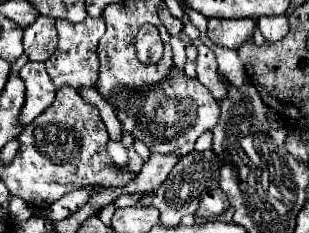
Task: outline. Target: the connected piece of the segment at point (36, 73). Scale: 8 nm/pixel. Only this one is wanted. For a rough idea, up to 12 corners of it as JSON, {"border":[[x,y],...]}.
{"border":[[27,62],[19,76],[27,98],[19,112],[25,126],[55,98],[43,62]]}

